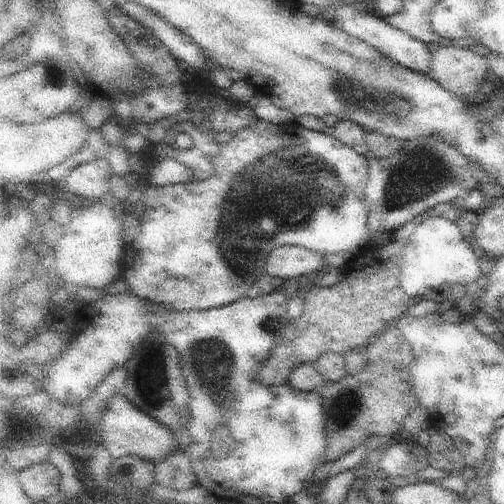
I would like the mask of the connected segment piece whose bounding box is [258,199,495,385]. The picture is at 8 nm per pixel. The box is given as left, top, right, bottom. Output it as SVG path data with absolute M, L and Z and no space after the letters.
M456 199L440 203L425 210L416 219L400 225L395 231L388 233L384 244L372 244L362 249L360 255L353 256L343 268L344 278L331 287L312 286L305 289L303 298L303 315L298 320L278 321L275 324L277 345L273 348L268 362L261 368L258 380L264 384L282 384L289 374L304 363L315 363L321 354L332 351L344 354L358 346L368 346L376 340L388 327L396 324L410 308L420 301L411 297L401 287L401 266L407 244L418 225L430 217L444 217L458 224L464 238L470 243L478 257L482 272L488 276L495 265L495 260L478 244L474 234L479 216L467 207L466 199Z

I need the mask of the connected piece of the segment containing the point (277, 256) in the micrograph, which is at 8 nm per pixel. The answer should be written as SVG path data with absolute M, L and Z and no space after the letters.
M282 245L273 248L265 261L268 274L283 279L304 280L310 272L319 272L326 264L322 254L298 245Z

